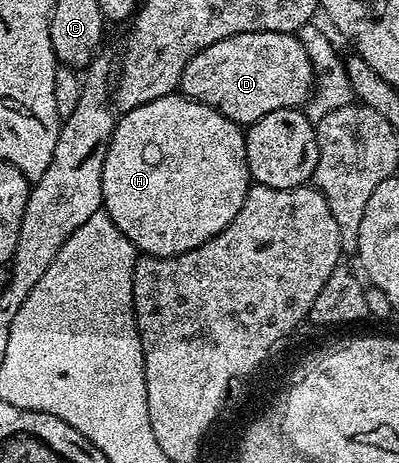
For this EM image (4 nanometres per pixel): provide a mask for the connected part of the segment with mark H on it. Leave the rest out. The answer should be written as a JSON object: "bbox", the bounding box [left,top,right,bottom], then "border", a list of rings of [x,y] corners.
{"bbox":[101,91,253,257],"border":[[[178,91],[165,95],[161,99],[153,99],[153,103],[145,103],[136,109],[128,109],[116,120],[115,129],[111,132],[111,142],[105,155],[105,167],[101,179],[103,209],[113,219],[115,226],[132,241],[140,254],[149,257],[176,257],[185,251],[193,251],[193,247],[201,247],[201,243],[205,243],[221,231],[225,231],[225,227],[229,227],[229,223],[233,223],[233,219],[237,219],[237,211],[241,211],[241,207],[245,203],[247,191],[253,184],[251,172],[247,166],[246,142],[244,130],[236,121],[230,121],[212,105],[194,101],[191,97],[184,97]]]}

